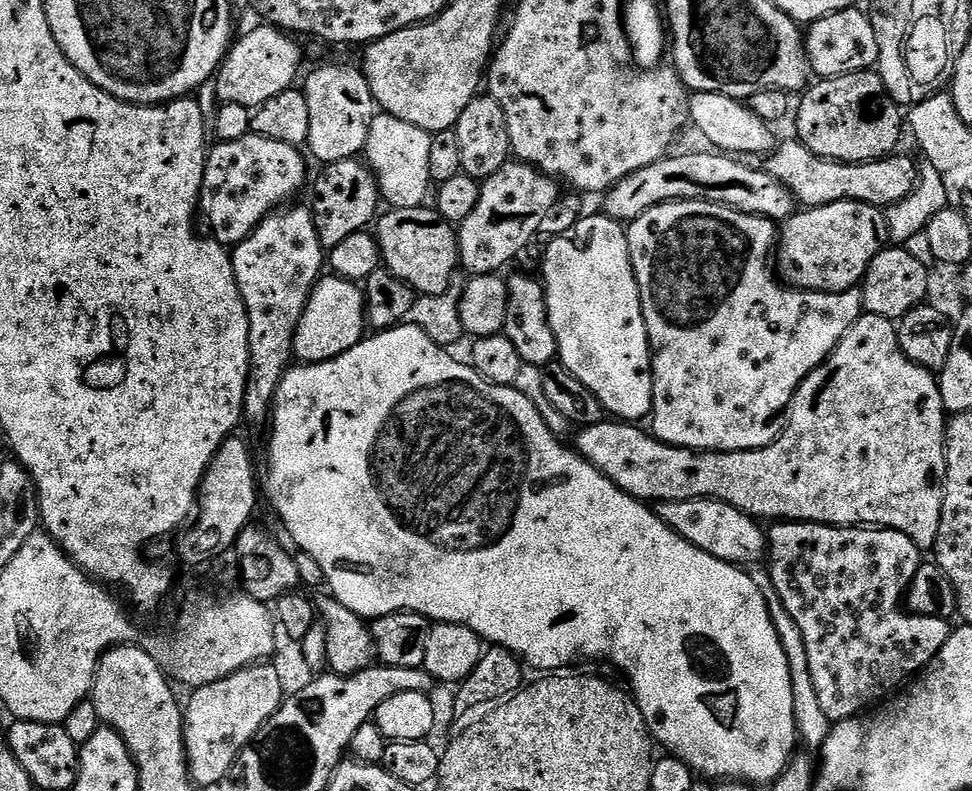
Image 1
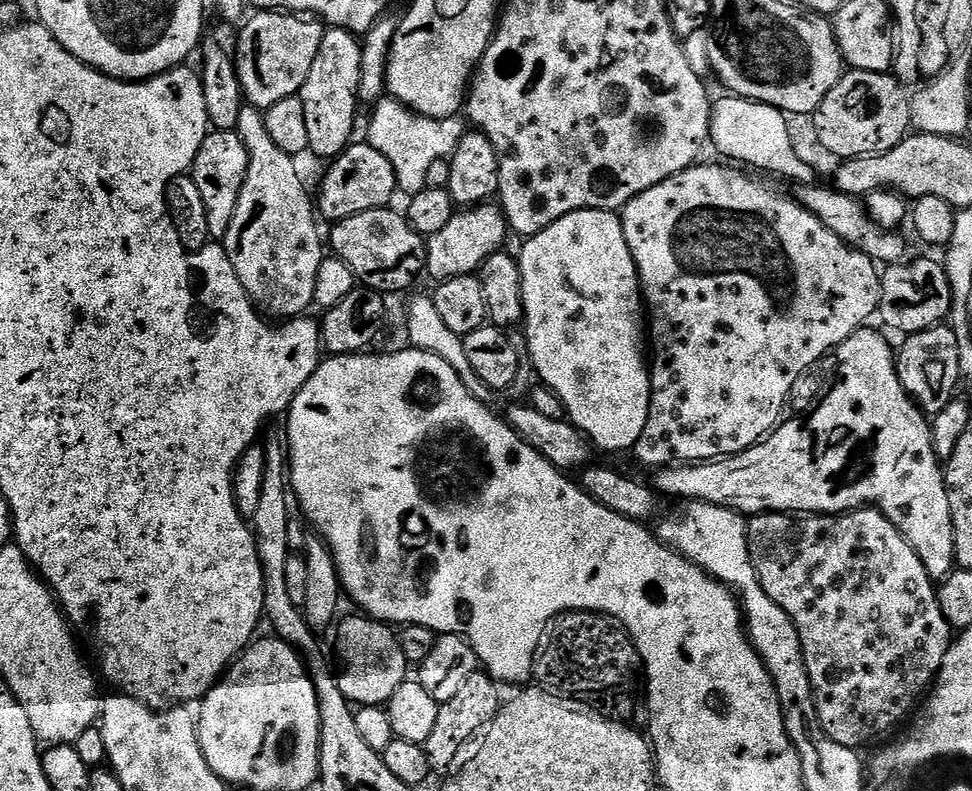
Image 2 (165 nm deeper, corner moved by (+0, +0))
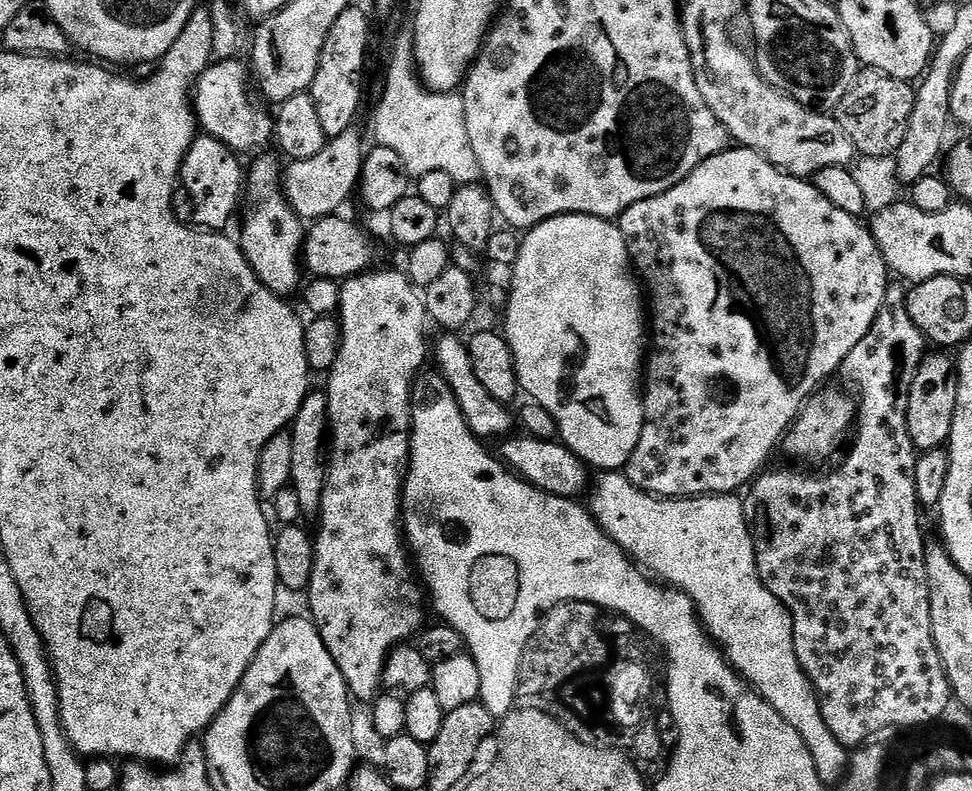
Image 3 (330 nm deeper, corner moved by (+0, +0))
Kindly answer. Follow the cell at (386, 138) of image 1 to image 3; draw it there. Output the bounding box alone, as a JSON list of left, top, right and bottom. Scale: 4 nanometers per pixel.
[376,30,481,186]

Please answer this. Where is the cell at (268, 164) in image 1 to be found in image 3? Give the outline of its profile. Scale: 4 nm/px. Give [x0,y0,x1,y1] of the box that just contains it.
[179,134,246,233]

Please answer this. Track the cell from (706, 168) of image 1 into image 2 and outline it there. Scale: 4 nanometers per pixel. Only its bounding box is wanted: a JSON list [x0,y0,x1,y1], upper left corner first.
[794,183,909,266]

